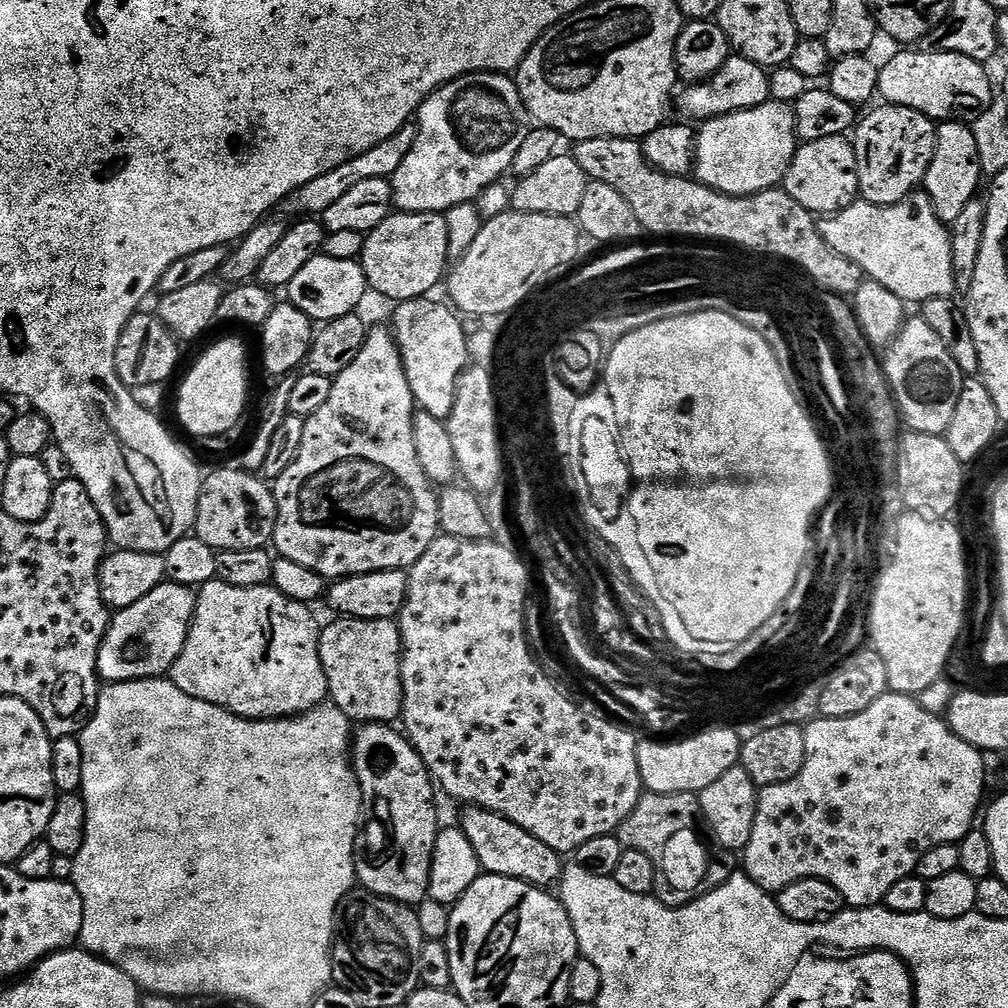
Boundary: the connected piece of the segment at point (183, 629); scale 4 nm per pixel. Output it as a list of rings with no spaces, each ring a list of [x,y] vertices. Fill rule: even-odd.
[[[165,582],[150,590],[146,598],[138,598],[134,606],[119,609],[111,617],[108,632],[98,650],[96,675],[108,684],[121,684],[131,680],[154,680],[171,673],[188,637],[196,598],[193,589]]]

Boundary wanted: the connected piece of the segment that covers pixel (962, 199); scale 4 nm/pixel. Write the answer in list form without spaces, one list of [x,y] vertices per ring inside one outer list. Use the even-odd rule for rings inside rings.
[[[945,120],[936,124],[936,149],[934,158],[924,175],[923,191],[932,204],[936,217],[945,226],[951,226],[954,218],[962,214],[966,202],[977,199],[982,171],[979,164],[978,147],[974,134],[967,123]]]

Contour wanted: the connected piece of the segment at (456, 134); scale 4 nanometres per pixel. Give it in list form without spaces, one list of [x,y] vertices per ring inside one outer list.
[[[467,72],[466,75],[460,76],[457,80],[452,80],[448,84],[443,84],[434,94],[430,94],[424,99],[423,106],[414,117],[416,125],[416,137],[414,144],[410,146],[410,154],[402,158],[402,166],[390,177],[392,182],[392,203],[399,211],[402,212],[448,212],[454,206],[459,204],[473,203],[483,194],[491,184],[497,183],[501,179],[503,172],[507,173],[514,162],[514,154],[518,154],[518,146],[522,146],[530,127],[530,117],[526,106],[520,97],[520,91],[516,85],[515,79],[511,75],[502,72]]]

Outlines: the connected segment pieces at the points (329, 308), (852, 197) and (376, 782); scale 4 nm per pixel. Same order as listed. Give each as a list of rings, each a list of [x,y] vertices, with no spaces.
[[[315,256],[294,278],[286,289],[287,303],[298,306],[302,314],[306,314],[314,322],[327,322],[337,320],[343,316],[351,316],[364,300],[364,295],[369,295],[368,279],[364,267],[359,260],[343,260],[342,258],[326,258]]]
[[[835,136],[809,144],[801,143],[784,176],[782,187],[790,194],[790,198],[794,198],[794,202],[820,218],[850,207],[860,196],[858,161],[853,141],[844,136]]]
[[[362,724],[354,732],[350,745],[352,769],[356,772],[366,812],[367,815],[368,812],[372,815],[372,821],[369,824],[367,821],[357,835],[356,853],[352,857],[356,863],[356,879],[363,891],[387,900],[397,900],[400,904],[415,906],[428,896],[434,842],[436,835],[440,833],[442,821],[436,817],[437,793],[434,791],[434,781],[428,773],[428,767],[422,762],[408,737],[397,729],[396,733],[394,729],[395,727],[386,724]]]

